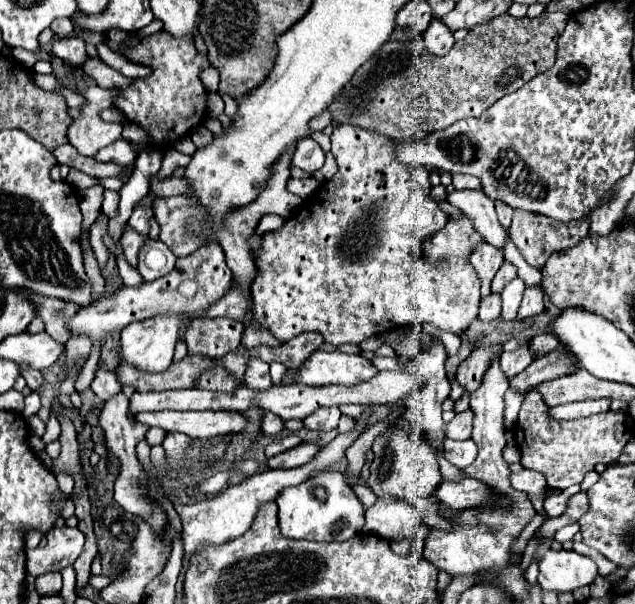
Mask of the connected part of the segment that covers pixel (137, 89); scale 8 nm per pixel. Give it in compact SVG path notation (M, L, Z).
M110 30L106 34L106 44L114 52L124 54L128 60L150 66L154 72L152 76L136 78L134 84L122 88L122 94L114 102L114 106L120 108L130 122L142 126L150 134L154 146L170 148L178 138L190 134L190 130L196 128L206 116L208 92L200 80L200 72L208 68L210 62L206 56L198 54L188 38L174 38L164 30L136 42L136 46L122 46L128 38L128 32Z

